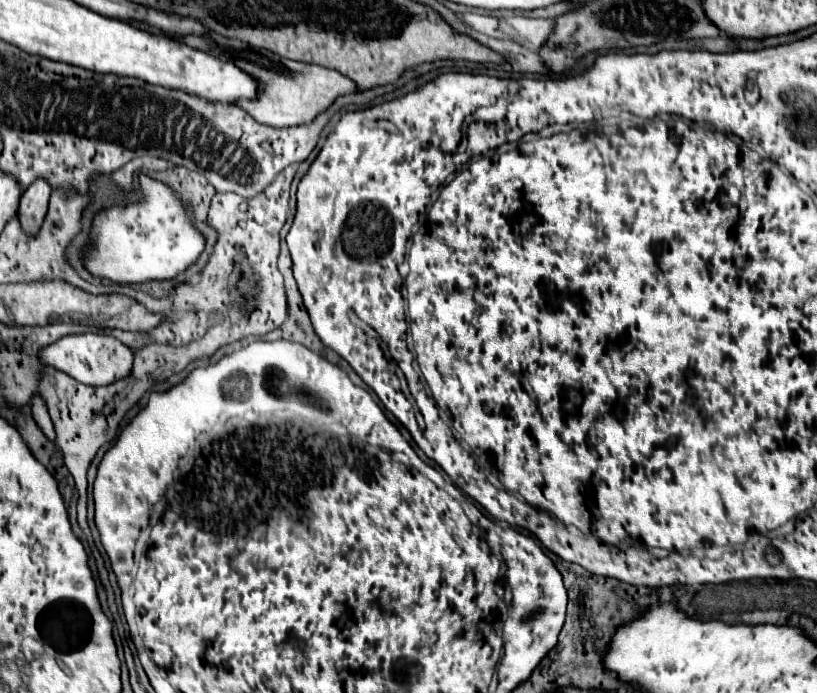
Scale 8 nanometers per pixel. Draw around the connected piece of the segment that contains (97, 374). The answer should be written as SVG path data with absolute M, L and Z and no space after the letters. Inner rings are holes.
M82 333L82 335L62 337L60 341L48 345L40 353L40 361L44 365L58 367L60 371L68 373L76 381L80 379L86 385L110 385L118 379L124 379L130 373L130 369L132 369L132 351L124 343L120 343L116 337Z

